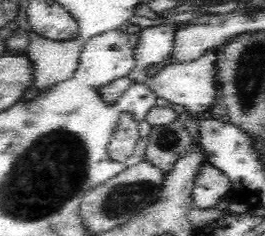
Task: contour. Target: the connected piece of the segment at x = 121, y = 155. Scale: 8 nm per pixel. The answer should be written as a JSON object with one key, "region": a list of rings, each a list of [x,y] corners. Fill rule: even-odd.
{"region":[[[124,113],[119,117],[119,124],[116,127],[115,135],[112,136],[107,145],[109,159],[116,163],[126,161],[133,154],[139,133],[136,123],[129,113]]]}

